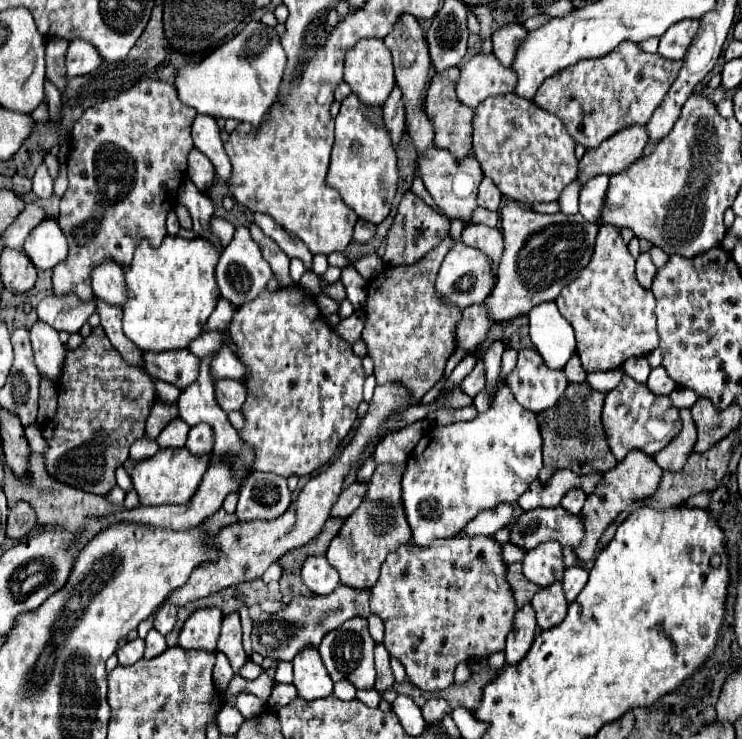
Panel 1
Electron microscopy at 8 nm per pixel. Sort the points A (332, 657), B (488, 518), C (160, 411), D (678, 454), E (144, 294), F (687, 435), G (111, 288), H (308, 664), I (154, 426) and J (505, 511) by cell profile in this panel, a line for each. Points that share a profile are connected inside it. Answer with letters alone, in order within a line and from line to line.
A
B J
C I
D F
E
G
H

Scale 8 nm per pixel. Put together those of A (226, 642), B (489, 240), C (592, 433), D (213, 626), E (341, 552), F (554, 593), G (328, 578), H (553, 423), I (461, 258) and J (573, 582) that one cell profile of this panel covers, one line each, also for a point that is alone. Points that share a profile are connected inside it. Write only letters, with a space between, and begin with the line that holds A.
A
B
C H
D
E
F
G
I
J

